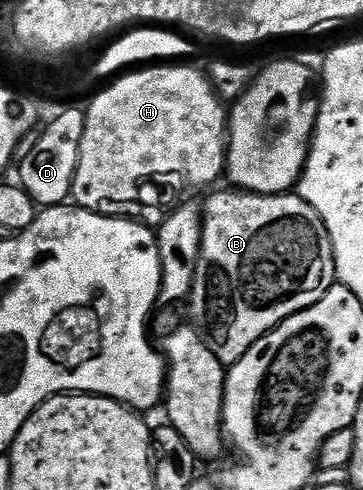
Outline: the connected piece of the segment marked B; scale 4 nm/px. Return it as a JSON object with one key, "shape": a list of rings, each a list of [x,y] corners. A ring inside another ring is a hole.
{"shape":[[[241,190],[229,191],[230,192],[218,192],[215,196],[210,196],[207,200],[204,200],[200,258],[196,266],[196,278],[192,282],[192,290],[188,297],[188,305],[190,304],[189,323],[193,325],[195,331],[202,337],[203,342],[207,344],[208,350],[225,366],[235,364],[260,337],[265,336],[267,332],[273,332],[274,329],[277,328],[279,324],[283,324],[289,316],[296,314],[300,310],[304,310],[308,306],[312,306],[316,302],[320,302],[320,298],[324,298],[324,294],[327,290],[334,287],[336,283],[334,274],[334,251],[332,250],[332,242],[328,238],[328,230],[320,218],[320,214],[316,214],[316,210],[312,210],[312,206],[308,206],[308,202],[304,202],[301,196],[297,194],[262,196],[259,192],[243,192]]]}

